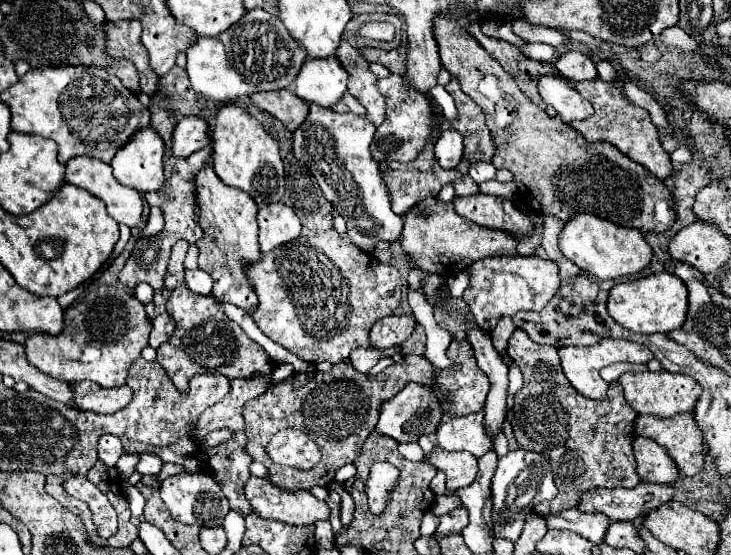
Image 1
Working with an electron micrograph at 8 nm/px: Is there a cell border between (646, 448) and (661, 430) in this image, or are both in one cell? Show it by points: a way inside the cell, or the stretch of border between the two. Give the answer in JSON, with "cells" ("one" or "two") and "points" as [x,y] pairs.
{"cells":"two","points":[[635,436],[653,439],[658,445],[664,447],[668,455],[676,462],[681,476]]}

